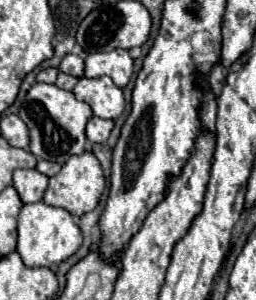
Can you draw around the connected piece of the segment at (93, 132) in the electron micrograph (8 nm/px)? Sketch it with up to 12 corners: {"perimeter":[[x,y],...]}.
{"perimeter":[[91,116],[85,136],[91,142],[105,142],[113,120]]}

